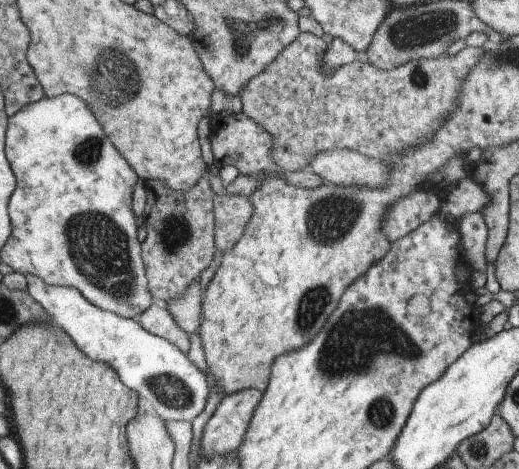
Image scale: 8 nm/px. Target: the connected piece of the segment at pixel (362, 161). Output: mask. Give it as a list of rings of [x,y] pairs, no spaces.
[[[349,149],[319,151],[310,168],[329,184],[359,185],[377,189],[387,183],[389,169],[379,159]]]

